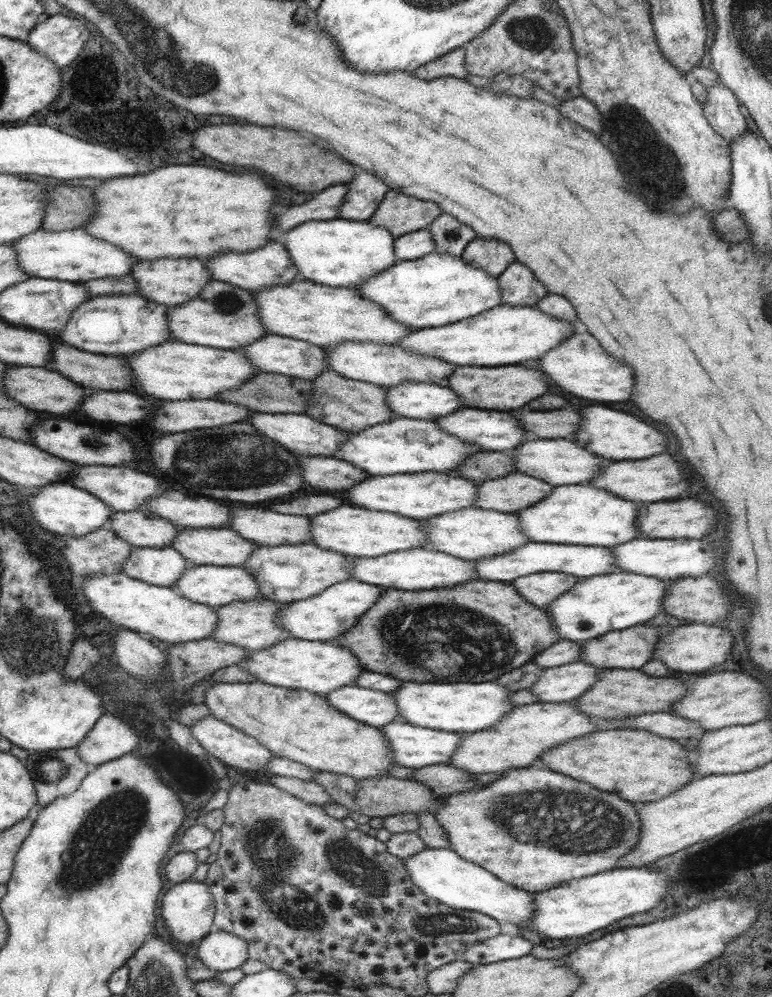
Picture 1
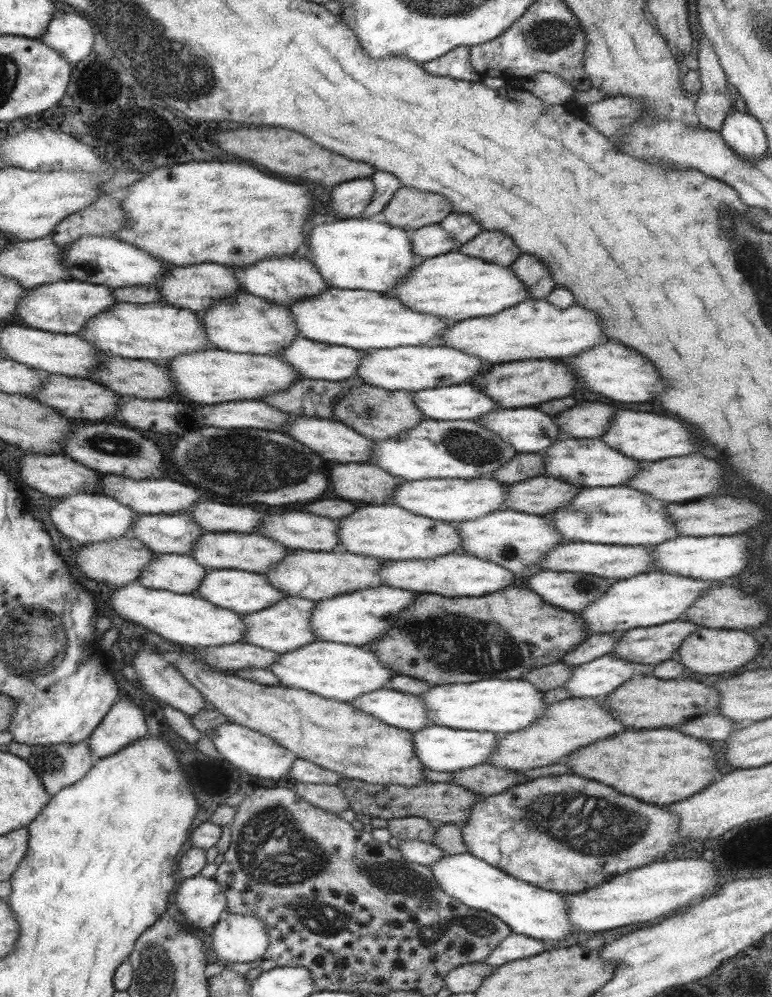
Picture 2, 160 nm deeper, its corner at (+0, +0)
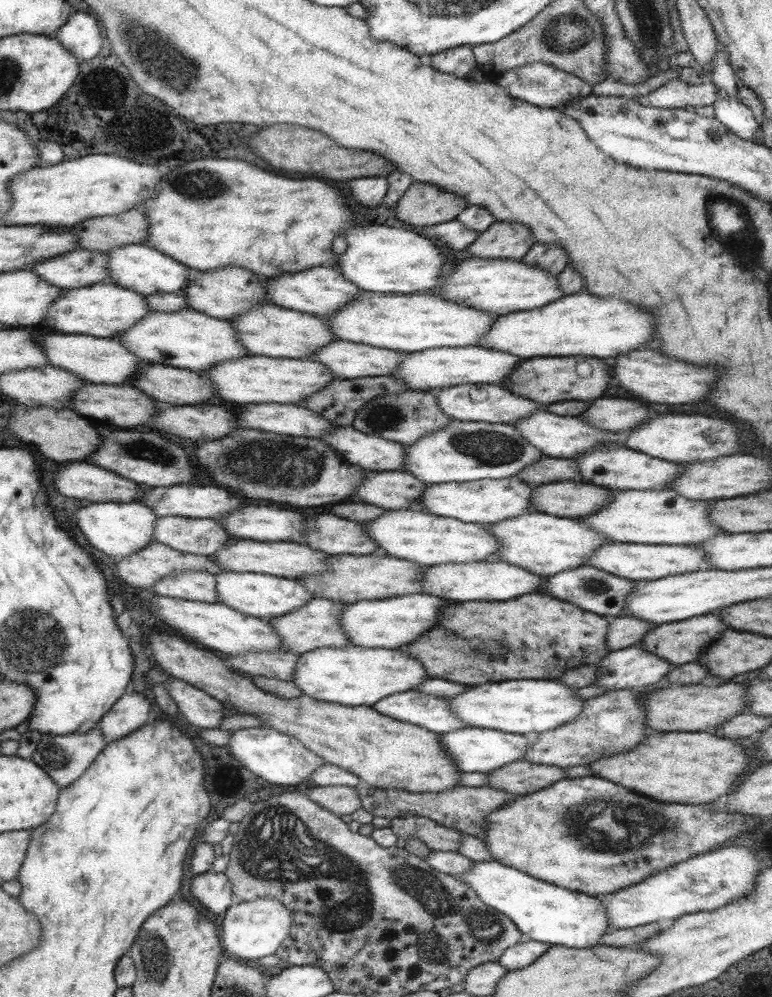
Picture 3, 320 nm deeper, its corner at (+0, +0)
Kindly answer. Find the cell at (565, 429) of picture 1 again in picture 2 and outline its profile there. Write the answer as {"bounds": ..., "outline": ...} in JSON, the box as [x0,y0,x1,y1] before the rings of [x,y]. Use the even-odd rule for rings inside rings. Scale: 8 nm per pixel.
{"bounds":[553,402,615,439],"outline":[[[577,402],[569,410],[553,417],[565,437],[590,439],[602,436],[610,427],[615,408],[607,404]]]}

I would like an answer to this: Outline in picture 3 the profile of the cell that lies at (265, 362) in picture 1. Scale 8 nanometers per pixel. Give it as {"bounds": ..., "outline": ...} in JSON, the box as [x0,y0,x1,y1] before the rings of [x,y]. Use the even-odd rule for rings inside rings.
{"bounds":[311,340,405,379],"outline":[[[334,340],[322,346],[311,360],[324,364],[339,379],[390,376],[405,353],[372,345]]]}

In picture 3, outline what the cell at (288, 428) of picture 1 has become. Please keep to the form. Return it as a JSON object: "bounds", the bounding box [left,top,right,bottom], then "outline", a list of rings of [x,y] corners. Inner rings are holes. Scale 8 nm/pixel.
{"bounds":[321,425,404,472],"outline":[[[333,425],[332,432],[321,438],[325,444],[336,449],[349,464],[375,472],[401,471],[404,466],[404,445],[369,436],[352,426]]]}

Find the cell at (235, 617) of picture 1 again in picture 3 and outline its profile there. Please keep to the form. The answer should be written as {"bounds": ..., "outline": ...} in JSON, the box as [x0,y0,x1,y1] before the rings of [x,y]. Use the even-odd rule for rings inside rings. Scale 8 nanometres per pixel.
{"bounds":[267,597,349,655],"outline":[[[312,597],[308,604],[288,615],[279,616],[267,621],[269,626],[276,629],[280,637],[281,647],[279,650],[291,651],[298,655],[316,648],[343,648],[349,646],[349,638],[345,636],[344,629],[340,624],[340,615],[344,604],[331,599],[318,599]]]}

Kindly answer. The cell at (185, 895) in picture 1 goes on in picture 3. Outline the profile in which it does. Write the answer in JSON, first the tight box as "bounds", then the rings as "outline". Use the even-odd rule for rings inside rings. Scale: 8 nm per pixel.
{"bounds":[189,870,233,914],"outline":[[[209,870],[193,877],[189,889],[191,895],[203,908],[213,914],[221,914],[233,902],[231,885],[229,879],[222,872],[216,873]]]}

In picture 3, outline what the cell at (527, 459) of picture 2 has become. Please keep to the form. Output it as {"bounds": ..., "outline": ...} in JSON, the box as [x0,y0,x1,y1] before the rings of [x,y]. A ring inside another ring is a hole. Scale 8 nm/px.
{"bounds":[517,457,578,486],"outline":[[[545,457],[530,464],[517,475],[517,478],[525,481],[530,486],[549,484],[559,480],[577,480],[578,468],[571,459],[556,459]]]}

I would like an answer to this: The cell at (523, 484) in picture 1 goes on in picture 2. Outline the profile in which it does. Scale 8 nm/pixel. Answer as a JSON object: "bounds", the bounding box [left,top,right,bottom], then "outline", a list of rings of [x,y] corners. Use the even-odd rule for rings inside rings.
{"bounds":[504,474,580,516],"outline":[[[543,474],[506,485],[504,506],[517,512],[545,516],[569,504],[580,489]]]}

